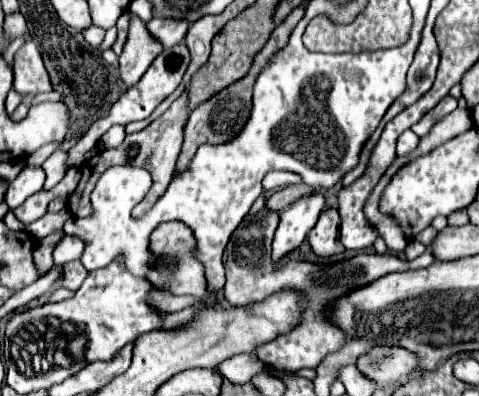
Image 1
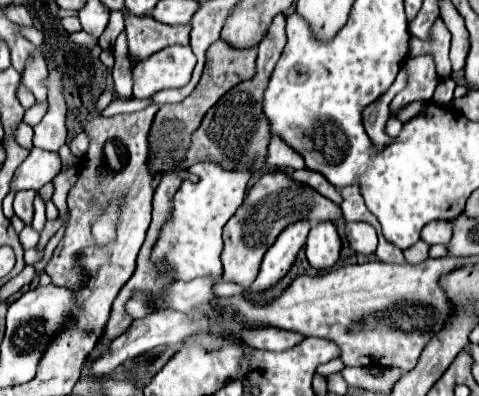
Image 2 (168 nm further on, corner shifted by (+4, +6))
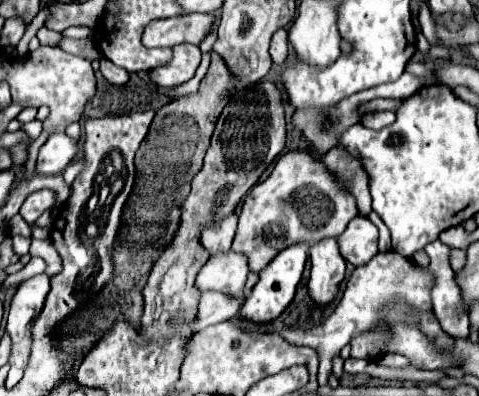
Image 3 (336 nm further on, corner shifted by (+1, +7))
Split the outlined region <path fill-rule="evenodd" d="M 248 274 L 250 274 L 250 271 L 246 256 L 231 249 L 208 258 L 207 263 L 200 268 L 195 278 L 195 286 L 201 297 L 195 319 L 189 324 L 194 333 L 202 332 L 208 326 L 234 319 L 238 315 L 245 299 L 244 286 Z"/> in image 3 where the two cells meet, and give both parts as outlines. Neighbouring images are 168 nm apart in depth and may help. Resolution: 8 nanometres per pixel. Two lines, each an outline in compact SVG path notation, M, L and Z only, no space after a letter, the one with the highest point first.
M231 249L210 256L195 278L198 292L222 292L226 296L245 299L245 283L250 274L247 258Z
M203 292L198 303L195 319L189 324L196 332L220 322L234 319L240 312L243 300L226 296L222 292Z

